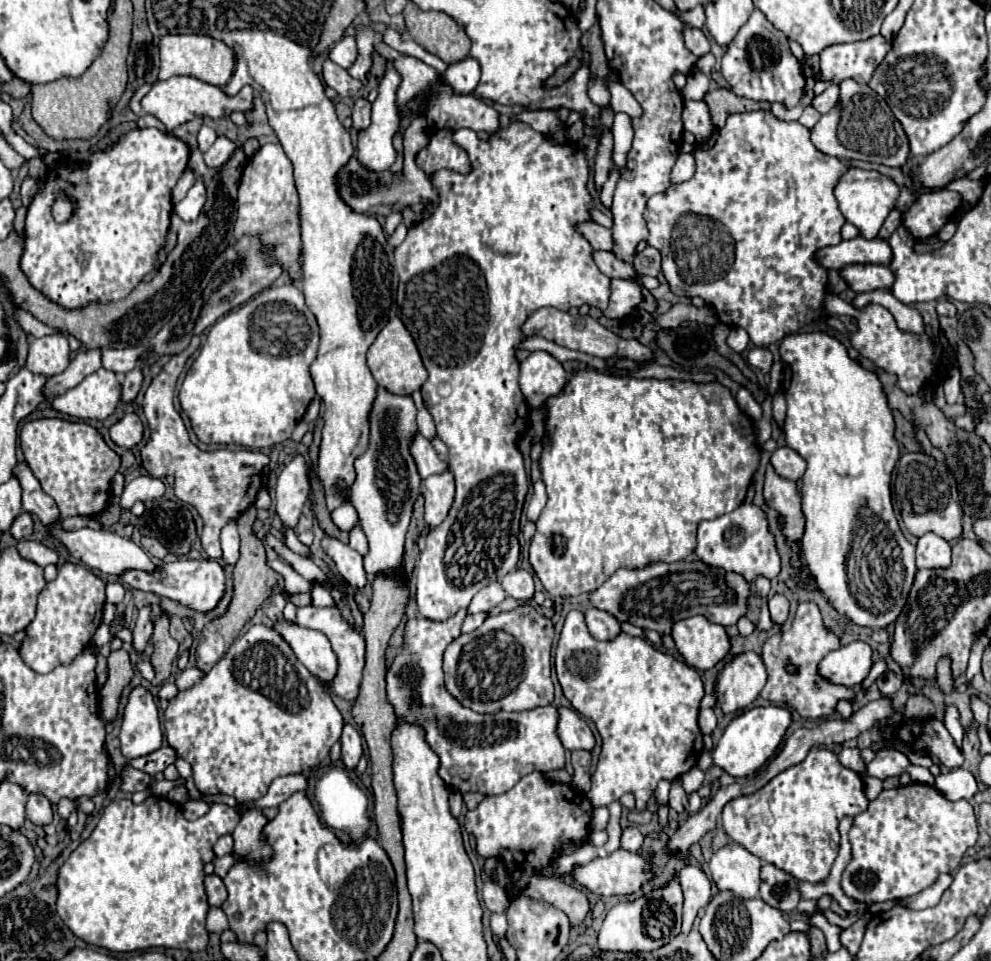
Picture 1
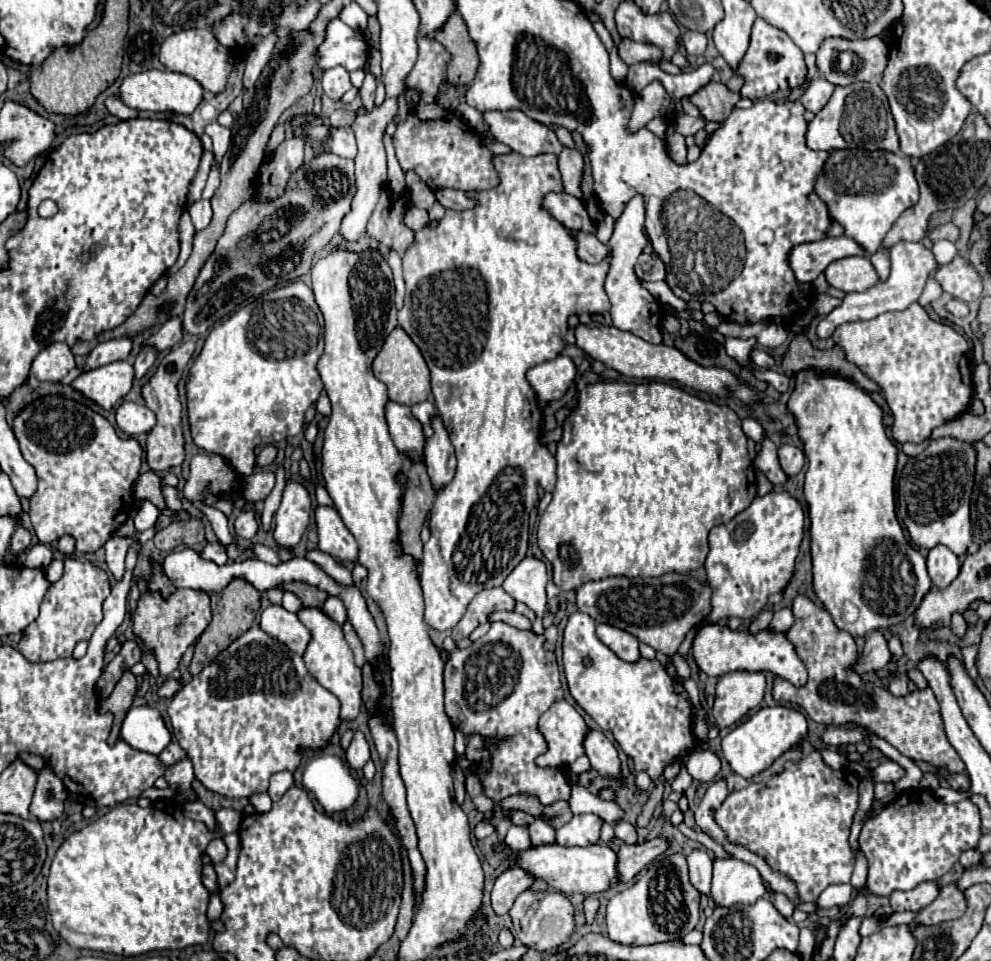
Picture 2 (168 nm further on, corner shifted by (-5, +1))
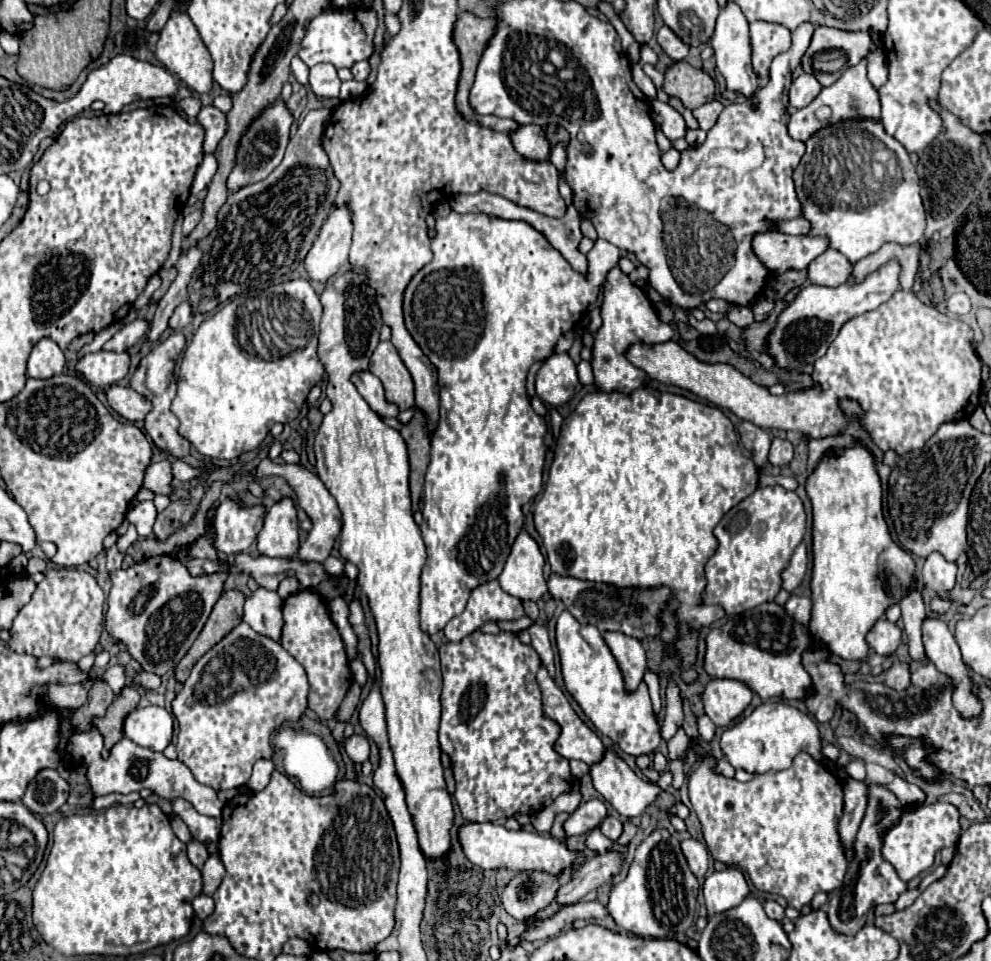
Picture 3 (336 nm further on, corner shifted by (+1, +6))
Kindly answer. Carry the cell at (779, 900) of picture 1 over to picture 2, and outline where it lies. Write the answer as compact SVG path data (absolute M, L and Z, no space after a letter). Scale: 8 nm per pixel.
M772 892L770 894L770 900L772 900L772 904L776 906L776 910L784 916L784 918L792 918L792 912L794 912L794 904L784 896L784 894L778 894L778 892Z

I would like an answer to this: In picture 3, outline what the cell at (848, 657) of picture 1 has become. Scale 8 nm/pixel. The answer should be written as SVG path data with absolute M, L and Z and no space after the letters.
M878 619L866 637L872 651L878 655L892 655L902 643L902 631L888 619Z

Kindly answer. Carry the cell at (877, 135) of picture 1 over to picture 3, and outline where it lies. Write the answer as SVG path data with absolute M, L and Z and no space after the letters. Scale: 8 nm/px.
M866 61L862 65L856 65L854 69L846 69L846 73L830 87L824 87L820 95L804 109L796 111L790 117L788 131L794 139L798 141L808 141L818 129L824 129L828 125L834 125L842 119L872 119L880 121L880 101L878 101L878 91L866 77Z

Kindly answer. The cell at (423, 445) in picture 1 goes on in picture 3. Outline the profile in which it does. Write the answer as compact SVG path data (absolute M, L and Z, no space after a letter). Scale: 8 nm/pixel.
M362 371L362 373L354 373L352 381L374 413L378 413L380 417L398 417L400 409L396 403L390 403L384 397L384 387L378 381L378 377L374 377L370 371Z

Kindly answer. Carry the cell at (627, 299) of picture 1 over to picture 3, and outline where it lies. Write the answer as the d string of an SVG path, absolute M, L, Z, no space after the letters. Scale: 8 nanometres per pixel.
M612 267L604 281L604 299L600 307L602 315L602 327L594 337L594 353L592 353L592 371L594 371L594 383L602 391L620 391L630 393L638 389L646 381L644 371L636 369L632 363L626 361L622 355L632 343L664 343L670 341L674 335L674 329L666 323L662 323L650 303L650 299L644 295L640 287L636 287L628 275L620 271L620 267Z

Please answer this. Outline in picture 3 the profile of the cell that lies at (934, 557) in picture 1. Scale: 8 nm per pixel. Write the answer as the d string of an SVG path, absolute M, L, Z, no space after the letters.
M930 553L922 569L922 581L934 593L942 593L954 587L956 563L946 561L940 553Z

